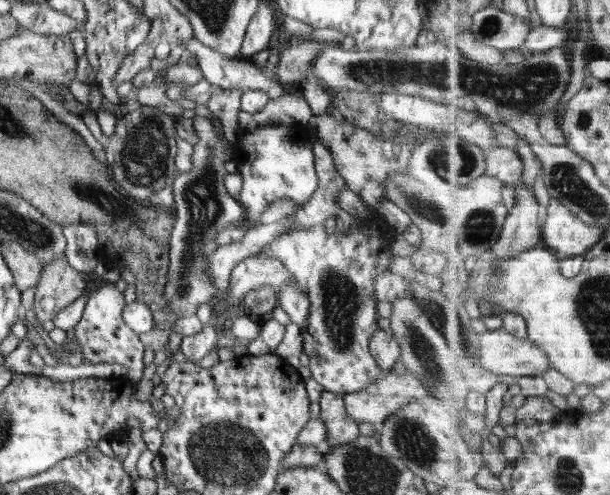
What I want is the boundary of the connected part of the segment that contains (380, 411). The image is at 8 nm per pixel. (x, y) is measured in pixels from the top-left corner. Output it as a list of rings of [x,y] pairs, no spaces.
[[[393,370],[380,376],[378,380],[366,388],[342,396],[346,412],[358,423],[370,422],[381,425],[386,418],[397,412],[400,407],[412,400],[424,401],[425,391],[421,380],[416,379],[413,372],[406,370],[404,375],[397,375]]]

